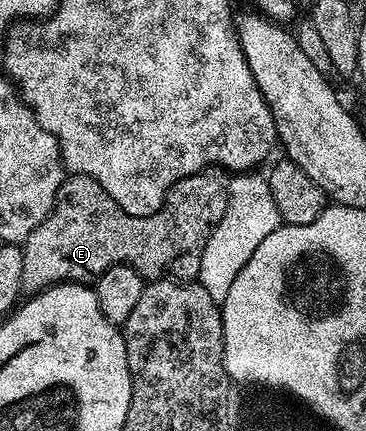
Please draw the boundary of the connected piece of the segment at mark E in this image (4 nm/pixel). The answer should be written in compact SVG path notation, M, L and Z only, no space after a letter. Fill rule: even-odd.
M215 169L199 171L196 175L190 175L184 179L178 179L178 181L169 189L169 193L165 197L165 201L161 205L161 209L157 209L157 213L153 213L149 217L138 219L129 213L125 213L121 208L119 208L117 201L113 201L113 197L109 197L109 193L105 193L105 189L101 189L101 185L93 177L89 177L88 175L72 174L70 177L64 178L63 187L59 190L59 197L55 208L51 210L47 219L45 221L41 221L41 225L37 225L37 229L33 229L33 233L29 233L27 240L21 244L23 249L23 260L25 261L25 266L21 268L21 281L23 282L24 292L38 293L46 289L46 287L55 286L56 283L90 284L92 281L98 279L101 273L105 273L105 269L109 269L118 263L127 263L133 269L137 269L142 273L144 280L147 281L170 278L176 281L194 280L201 269L201 253L205 253L205 245L209 241L209 237L213 233L213 229L221 221L221 217L227 208L227 181L228 176Z

